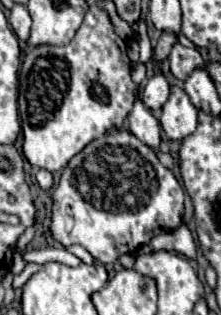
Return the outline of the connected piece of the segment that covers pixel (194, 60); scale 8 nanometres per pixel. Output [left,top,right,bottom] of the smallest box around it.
[169,42,205,82]

